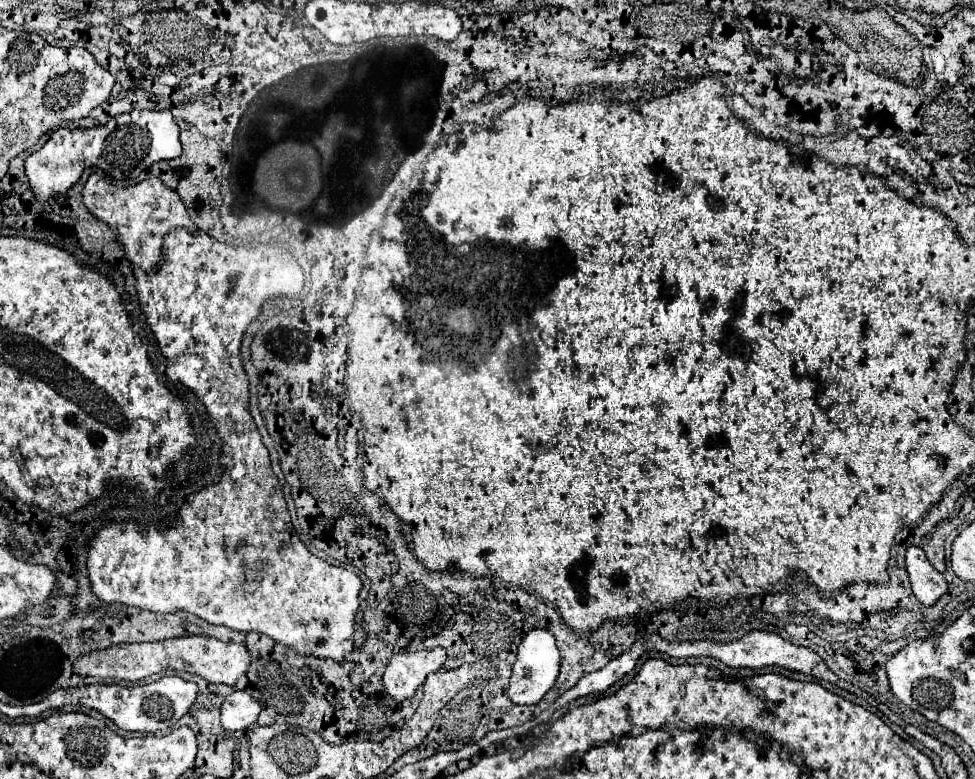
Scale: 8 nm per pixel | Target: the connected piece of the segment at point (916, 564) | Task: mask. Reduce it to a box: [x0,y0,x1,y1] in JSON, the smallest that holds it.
[905,546,947,606]

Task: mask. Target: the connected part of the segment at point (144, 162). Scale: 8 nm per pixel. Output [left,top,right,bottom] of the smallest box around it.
[25,110,181,202]

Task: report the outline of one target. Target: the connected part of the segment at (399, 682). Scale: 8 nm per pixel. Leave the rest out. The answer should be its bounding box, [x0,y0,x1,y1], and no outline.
[383,648,447,702]

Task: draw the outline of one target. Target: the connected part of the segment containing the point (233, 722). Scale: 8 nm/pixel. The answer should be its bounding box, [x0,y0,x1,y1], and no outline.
[221,692,261,730]

